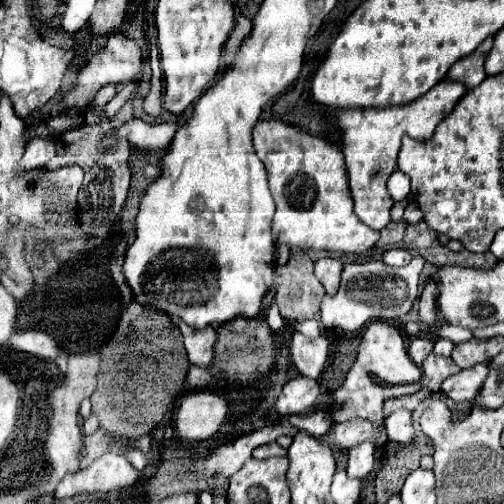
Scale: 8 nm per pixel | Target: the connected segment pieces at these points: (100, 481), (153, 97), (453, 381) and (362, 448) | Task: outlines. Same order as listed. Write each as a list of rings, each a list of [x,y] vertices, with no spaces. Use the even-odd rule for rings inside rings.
[[[104,454],[90,468],[64,476],[54,492],[54,500],[68,500],[76,494],[110,494],[132,488],[144,474],[122,454]]]
[[[160,76],[152,80],[150,94],[144,100],[144,110],[150,116],[154,116],[154,118],[158,118],[162,114],[162,110],[164,110],[164,106],[162,106],[162,82],[160,82]]]
[[[476,364],[468,370],[460,370],[444,380],[442,392],[456,402],[474,400],[480,392],[480,384],[484,384],[484,376],[488,376],[488,364]]]
[[[362,442],[354,448],[350,448],[348,466],[346,466],[346,474],[350,478],[364,480],[372,472],[372,468],[374,468],[374,444]]]

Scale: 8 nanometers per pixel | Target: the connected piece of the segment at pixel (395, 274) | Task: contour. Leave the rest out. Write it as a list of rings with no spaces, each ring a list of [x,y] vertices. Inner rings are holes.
[[[414,256],[408,266],[392,268],[384,262],[364,262],[364,264],[346,264],[342,272],[340,290],[336,296],[326,296],[322,300],[322,324],[326,328],[336,328],[342,332],[356,332],[368,322],[384,320],[392,322],[406,316],[418,296],[418,280],[424,266],[422,256]]]

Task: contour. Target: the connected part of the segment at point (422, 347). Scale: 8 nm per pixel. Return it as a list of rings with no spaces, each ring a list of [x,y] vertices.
[[[418,336],[418,338],[414,338],[414,340],[410,342],[408,356],[410,356],[416,364],[422,364],[422,360],[432,352],[432,346],[434,346],[434,344],[432,344],[432,340]]]

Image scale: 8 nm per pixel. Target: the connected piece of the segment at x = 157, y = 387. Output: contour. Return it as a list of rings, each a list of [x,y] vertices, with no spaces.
[[[132,302],[124,310],[114,336],[100,350],[98,382],[90,398],[92,414],[98,418],[100,428],[122,446],[150,436],[168,414],[178,392],[182,392],[188,366],[190,362],[178,326],[164,312]]]

